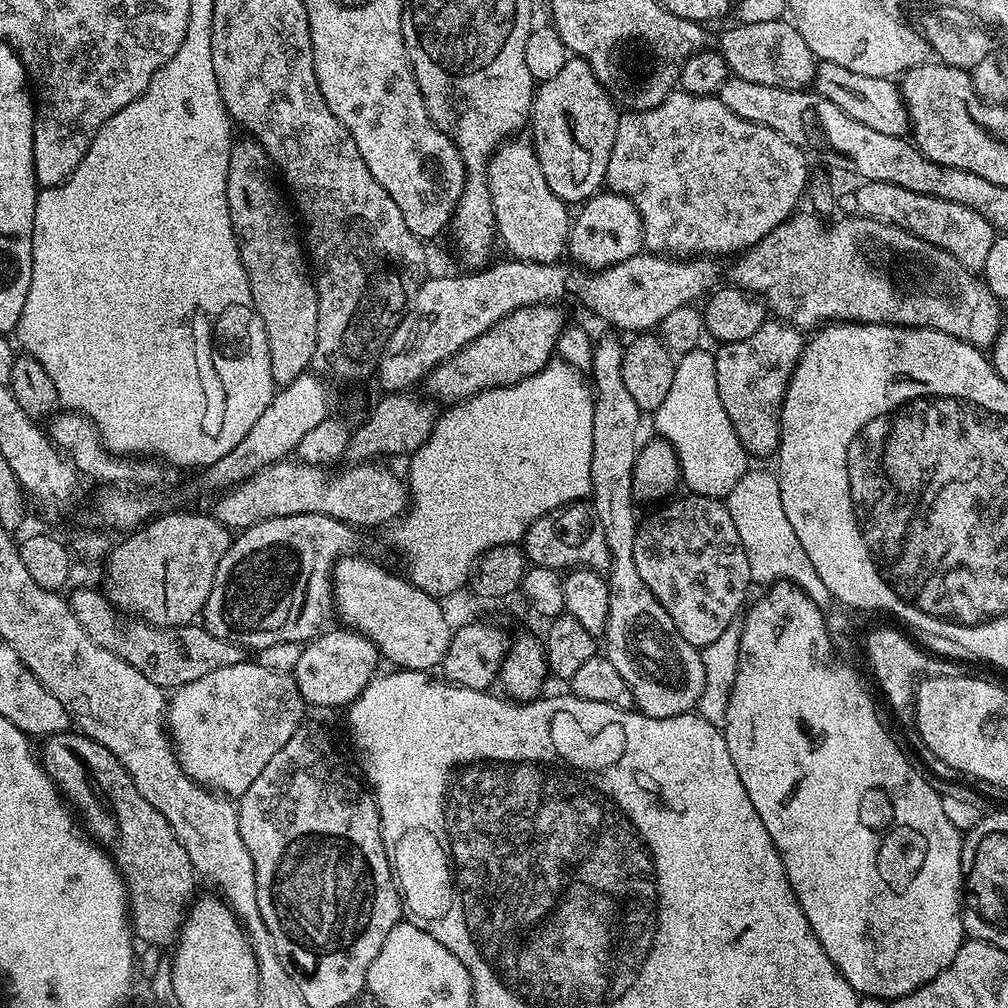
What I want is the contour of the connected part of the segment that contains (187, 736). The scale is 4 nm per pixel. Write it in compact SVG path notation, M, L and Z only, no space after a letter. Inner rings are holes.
M245 662L222 666L222 670L214 670L214 674L198 678L198 682L175 689L166 704L166 727L178 762L190 778L213 792L238 798L250 790L250 785L258 774L262 774L266 762L270 762L270 758L274 758L274 754L290 742L305 719L304 711L306 705L300 696L295 675L267 668L258 662Z

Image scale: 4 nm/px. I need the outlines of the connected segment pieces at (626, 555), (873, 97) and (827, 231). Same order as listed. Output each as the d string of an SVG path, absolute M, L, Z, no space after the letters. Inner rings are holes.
M595 353L590 369L592 379L593 406L593 442L591 443L590 482L592 494L590 503L596 512L598 522L602 522L602 531L606 534L606 542L610 546L612 555L611 565L606 573L608 589L610 590L610 614L606 618L606 626L602 633L602 652L610 662L614 662L614 670L622 674L622 682L630 686L633 705L646 716L654 718L670 718L680 716L683 712L691 712L697 707L702 698L703 688L706 686L707 674L703 669L701 649L690 646L682 634L678 634L678 626L674 626L674 618L666 614L662 602L650 594L650 586L642 582L638 570L634 566L634 538L638 515L635 508L637 501L632 495L632 474L636 455L640 446L638 442L638 428L642 413L630 390L622 381L622 354Z
M822 60L816 66L814 88L820 95L830 98L830 102L834 102L838 110L846 110L850 118L870 126L870 130L878 130L891 136L904 136L909 131L908 107L904 105L901 85L895 79L854 74L846 70L846 66L838 66L838 62Z
M808 211L809 213L802 212L789 216L783 224L779 224L777 228L770 230L770 234L766 234L766 238L762 238L751 248L744 249L735 257L734 260L736 261L732 264L731 283L735 287L743 288L744 291L763 298L766 301L767 311L773 317L779 318L783 323L791 324L792 327L801 330L809 330L808 328L816 330L833 322L899 324L902 328L933 328L939 332L950 334L956 340L965 340L966 343L977 346L995 344L996 336L1000 333L1000 321L1002 319L1002 313L1000 313L1001 301L989 290L988 285L984 283L977 273L975 276L974 273L967 272L960 265L963 264L961 257L955 256L953 252L948 252L944 248L937 248L929 240L916 236L913 232L909 232L907 228L902 228L898 224L890 224L887 220L875 220L873 216L851 214L852 216L844 216L841 220L834 221L833 224L823 224L820 221L823 219L819 215L813 214L811 211Z

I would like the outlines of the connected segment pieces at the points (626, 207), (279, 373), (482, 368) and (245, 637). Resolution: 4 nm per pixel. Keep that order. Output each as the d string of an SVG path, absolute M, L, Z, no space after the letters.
M601 190L579 205L568 229L567 251L571 259L585 270L608 268L620 260L637 256L644 248L644 227L638 210L625 196Z
M243 138L244 140L237 139L235 143L232 145L232 149L230 150L230 166L228 167L228 177L226 178L226 202L230 206L230 222L232 223L232 229L234 230L234 234L236 235L237 241L240 243L240 257L242 258L242 266L246 270L246 278L250 282L250 294L254 298L254 306L258 310L258 314L262 318L262 322L264 323L264 329L266 330L266 334L268 335L268 353L270 354L270 370L272 371L272 378L276 381L277 385L283 386L289 384L290 382L294 382L294 378L298 378L299 376L305 375L309 371L310 365L315 361L316 358L316 339L318 338L318 298L316 297L316 286L313 280L313 277L310 275L310 268L309 265L306 263L306 252L305 249L302 247L302 240L301 237L298 235L296 237L296 232L292 229L292 220L288 217L288 212L284 209L284 200L285 197L282 195L281 189L278 187L276 189L276 184L274 181L271 180L270 177L267 176L268 168L270 172L270 161L268 156L264 152L264 148L257 140L251 138Z
M545 302L531 304L525 308L515 308L509 316L502 318L494 326L490 326L490 330L474 338L474 342L470 342L465 348L455 352L450 359L444 360L430 370L426 378L428 388L436 397L444 400L443 403L448 404L468 400L486 388L505 388L508 384L516 384L520 380L525 380L541 372L549 360L553 359L560 333L565 327L564 312L555 303Z
M303 512L302 514L298 514L297 516L275 516L274 518L270 518L269 520L263 520L262 522L258 522L254 526L250 526L249 528L243 529L243 531L241 531L239 535L237 535L235 539L233 539L232 544L226 550L226 554L218 562L218 570L214 574L214 586L210 590L210 598L206 602L206 606L204 607L204 611L202 613L203 627L207 628L210 634L214 634L218 638L226 638L230 642L234 642L235 644L240 645L240 647L245 650L251 650L251 648L253 648L253 650L259 650L262 648L269 648L270 646L274 646L275 644L285 644L286 642L294 642L295 644L303 645L305 642L311 640L313 636L317 635L317 633L319 633L321 629L325 627L324 619L327 618L328 612L330 616L330 609L333 607L334 604L334 601L332 599L332 578L330 575L332 565L335 564L336 561L340 559L340 557L349 555L349 553L351 553L353 549L355 549L352 548L356 544L355 535L357 536L357 533L353 531L353 529L349 527L349 525L343 524L342 521L336 520L332 516L327 516L326 514L318 514L317 512Z

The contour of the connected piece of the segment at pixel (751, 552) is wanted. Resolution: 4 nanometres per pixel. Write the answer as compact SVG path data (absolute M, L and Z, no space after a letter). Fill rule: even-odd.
M748 470L743 478L725 498L730 518L737 527L738 536L746 551L750 563L750 574L753 583L763 586L776 583L777 580L789 580L799 586L803 592L825 612L831 609L833 598L830 590L822 583L822 578L814 569L814 564L807 557L802 542L798 539L786 512L782 507L779 477L772 471Z

